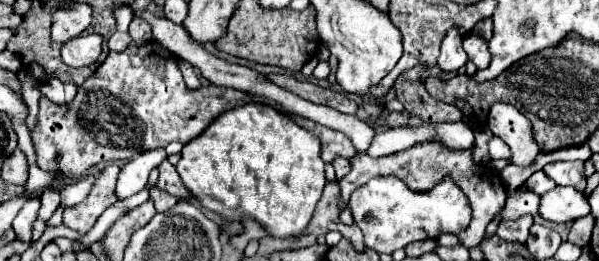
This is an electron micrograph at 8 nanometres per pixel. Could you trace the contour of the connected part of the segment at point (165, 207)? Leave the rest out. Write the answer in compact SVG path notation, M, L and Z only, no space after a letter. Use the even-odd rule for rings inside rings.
M157 187L151 189L151 201L153 201L157 213L165 213L165 211L169 211L177 203L177 199L173 195L169 195L169 193L165 193L165 191L157 189Z

